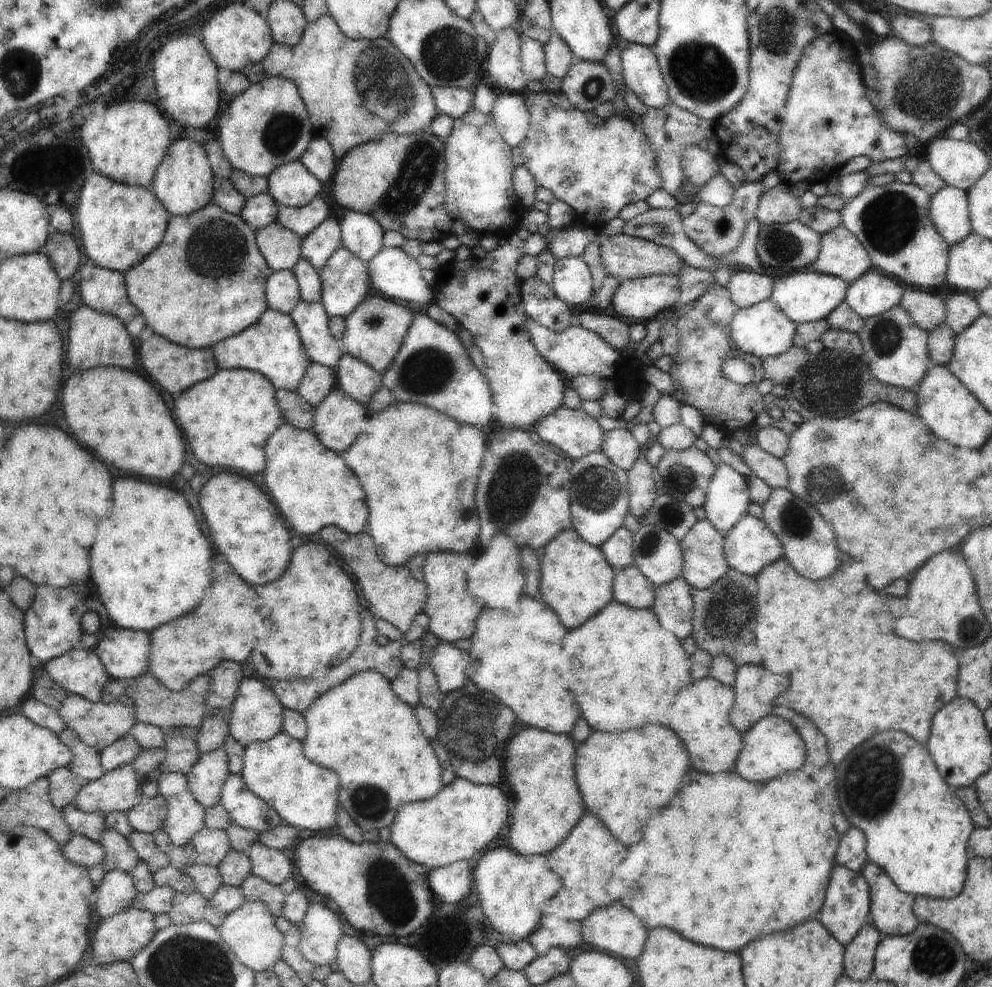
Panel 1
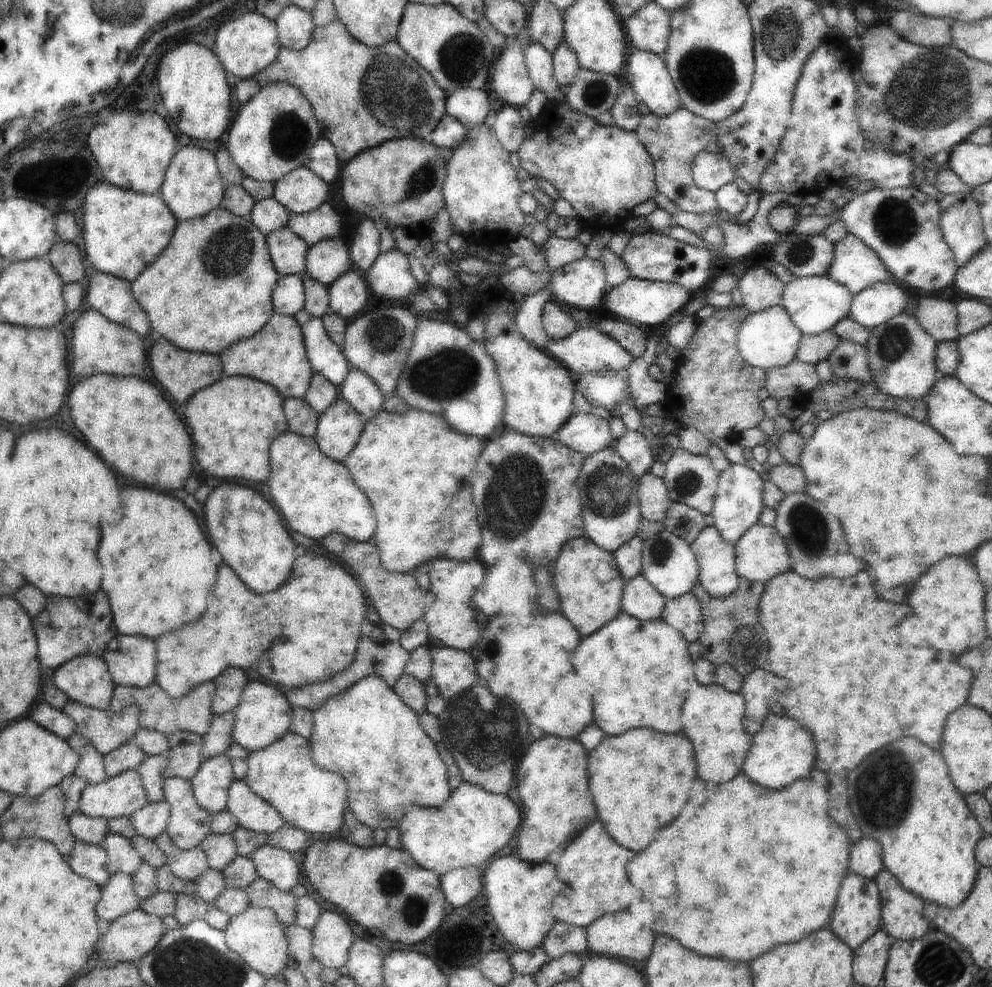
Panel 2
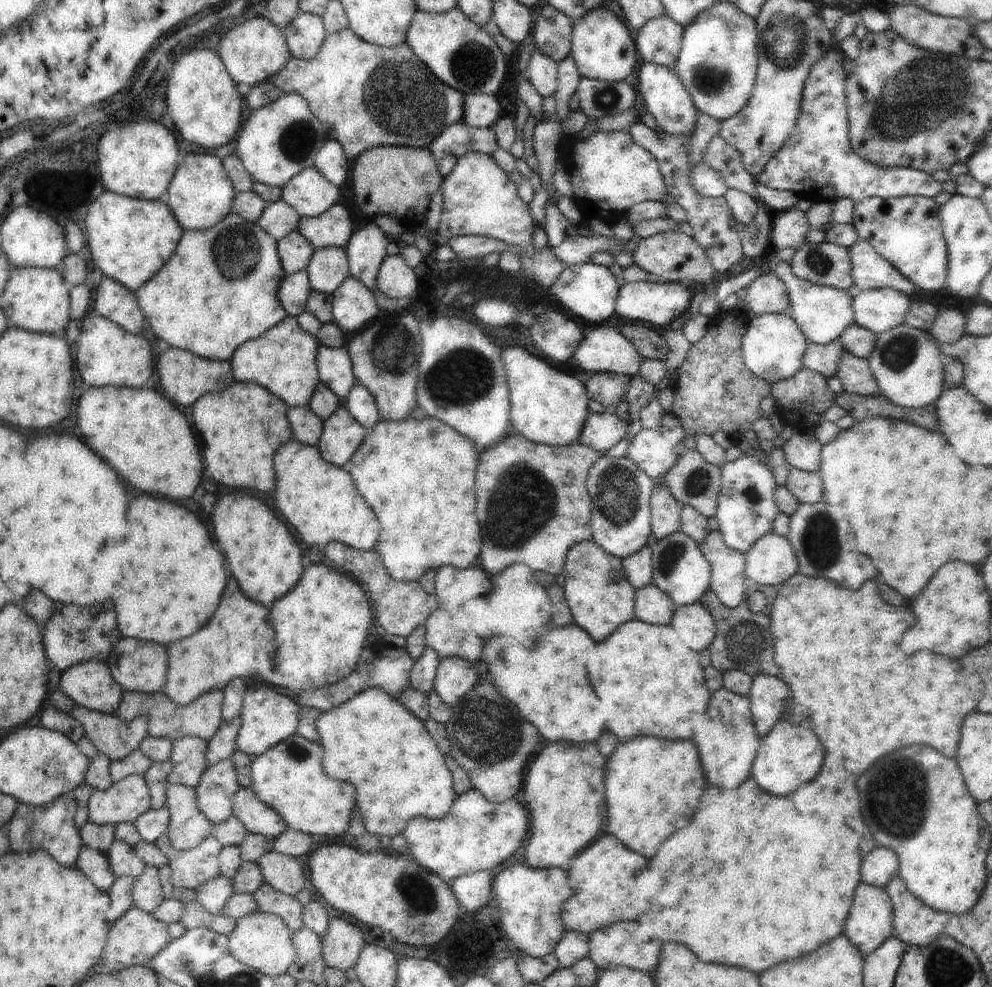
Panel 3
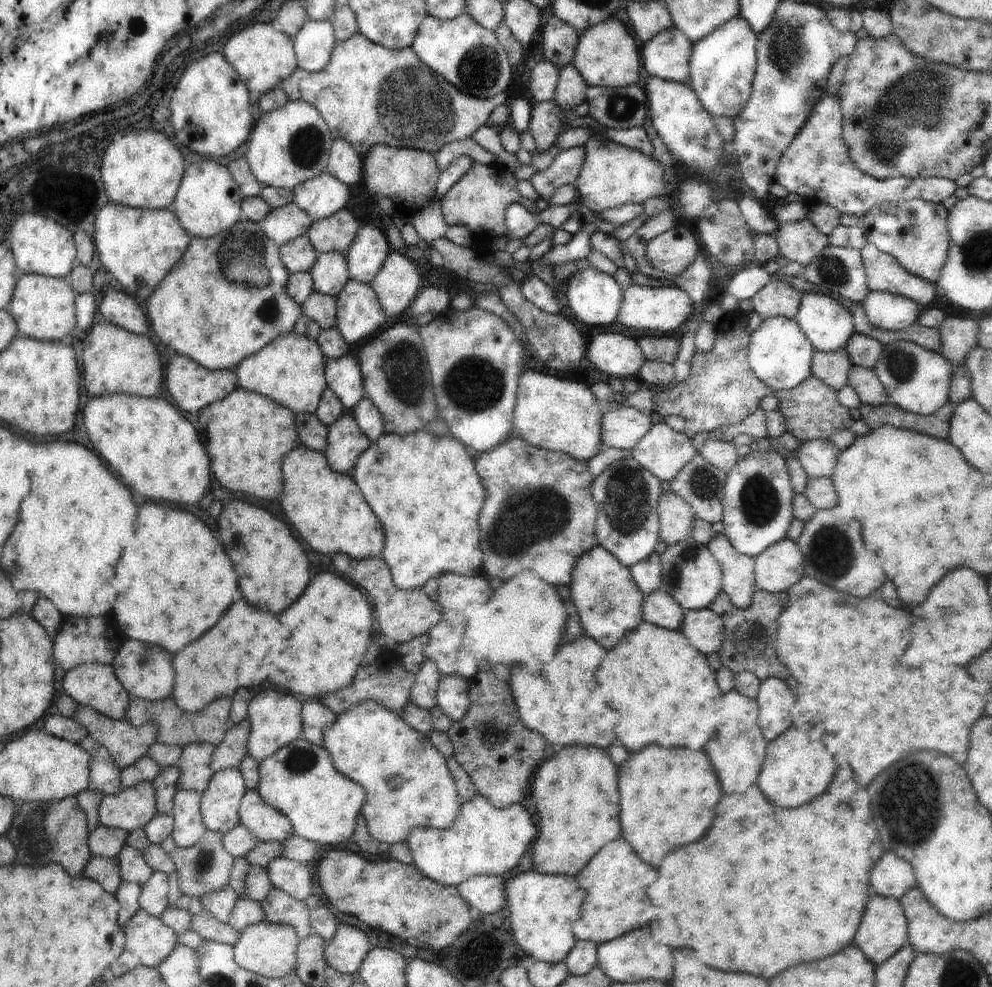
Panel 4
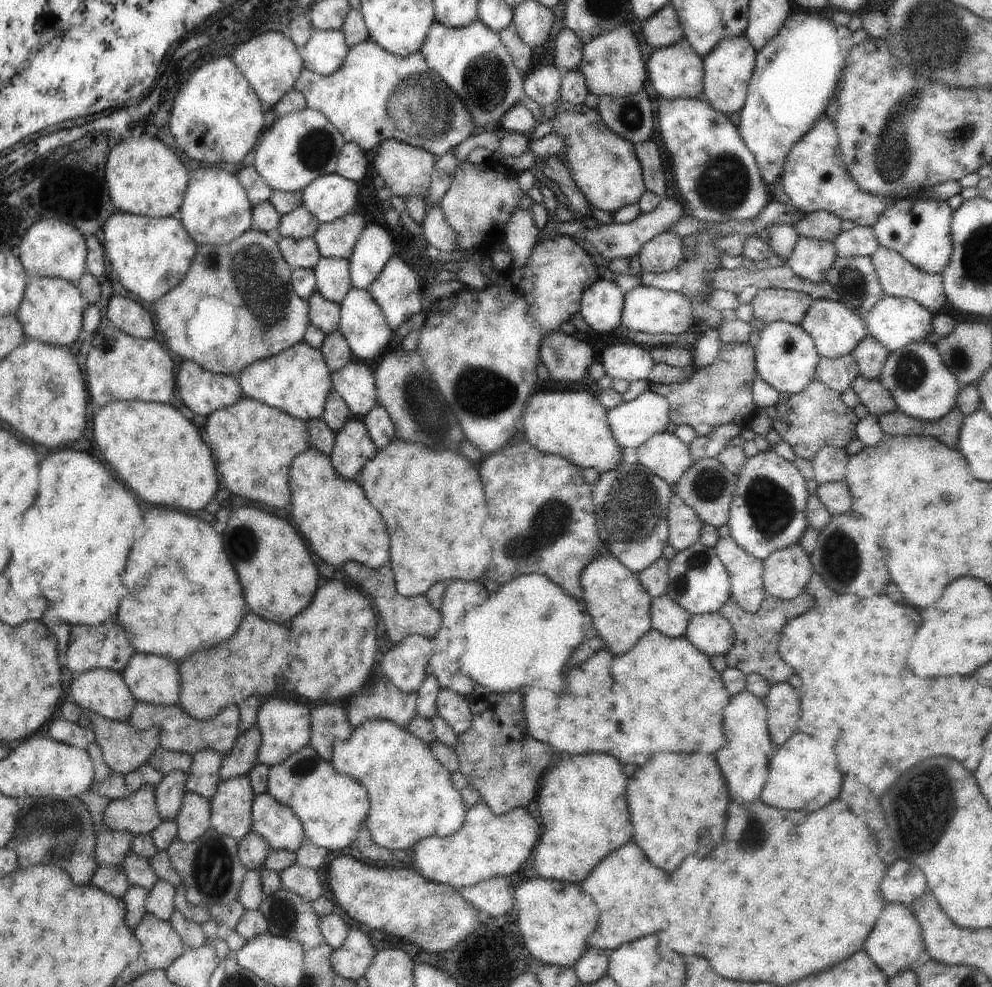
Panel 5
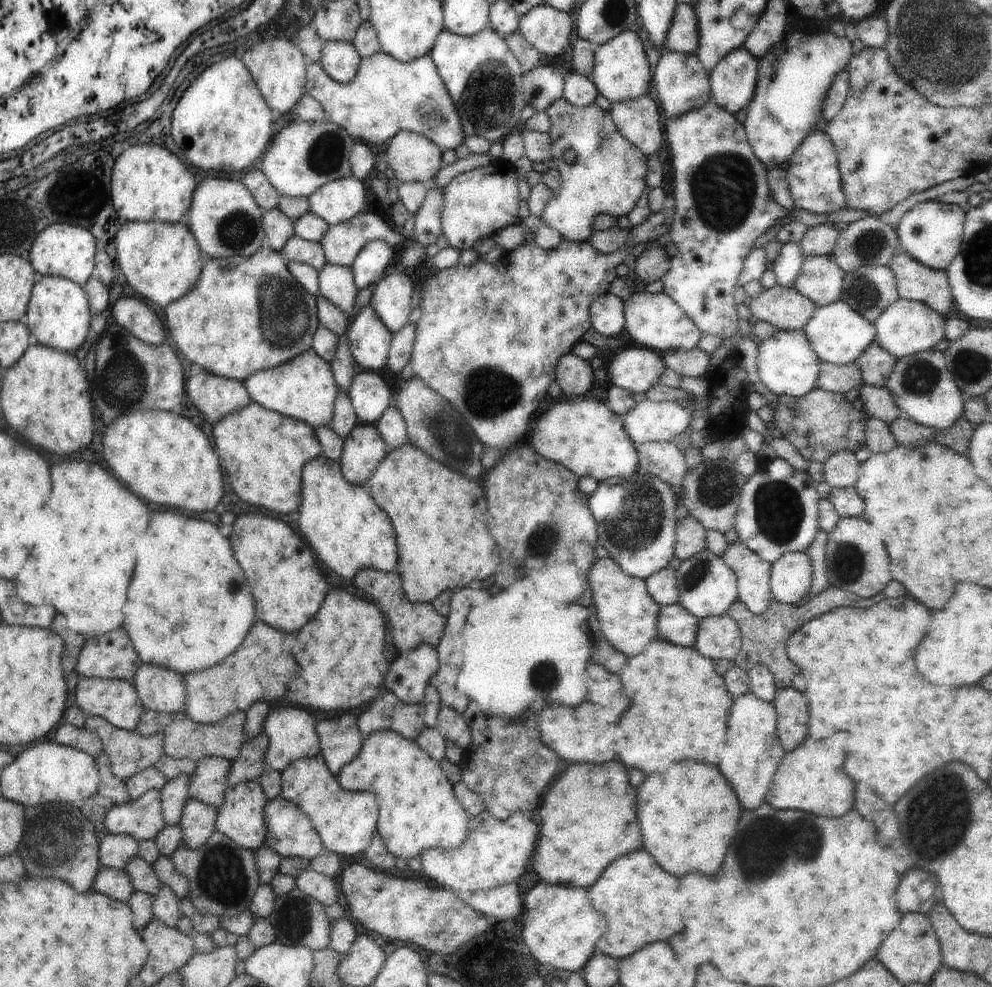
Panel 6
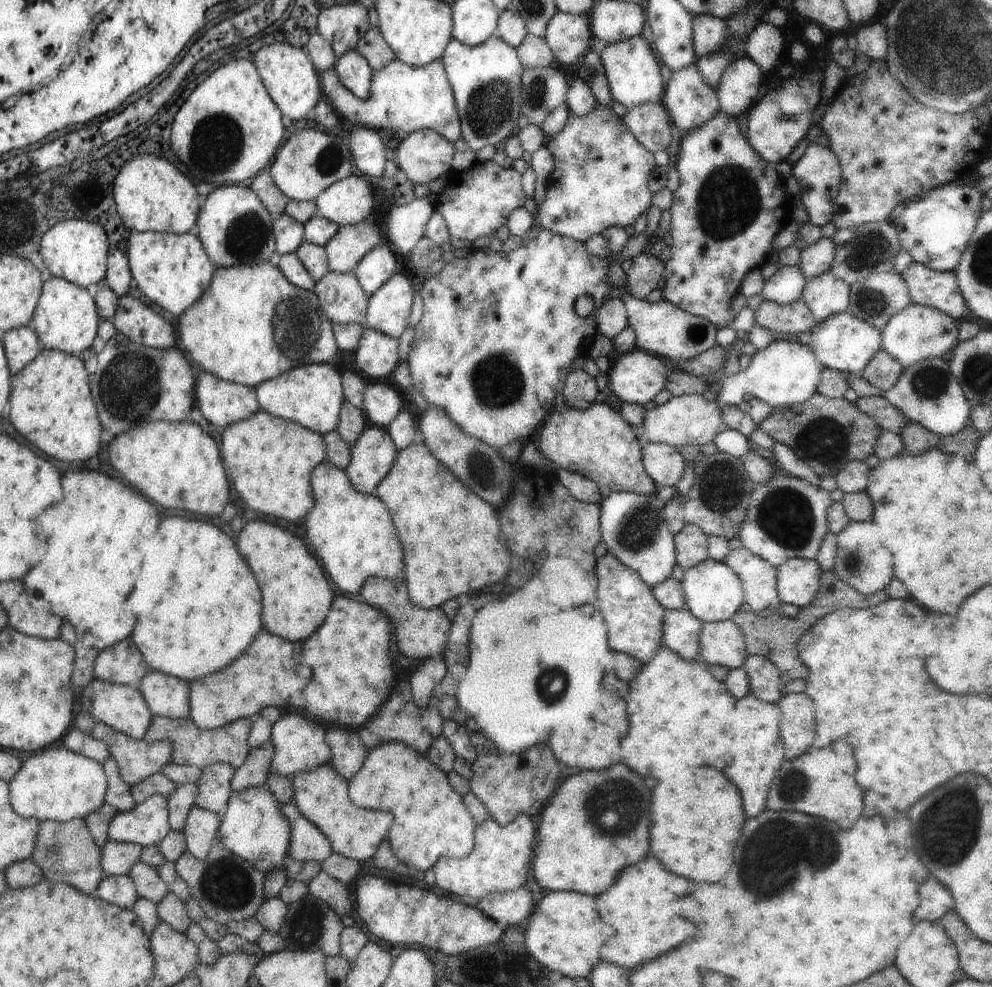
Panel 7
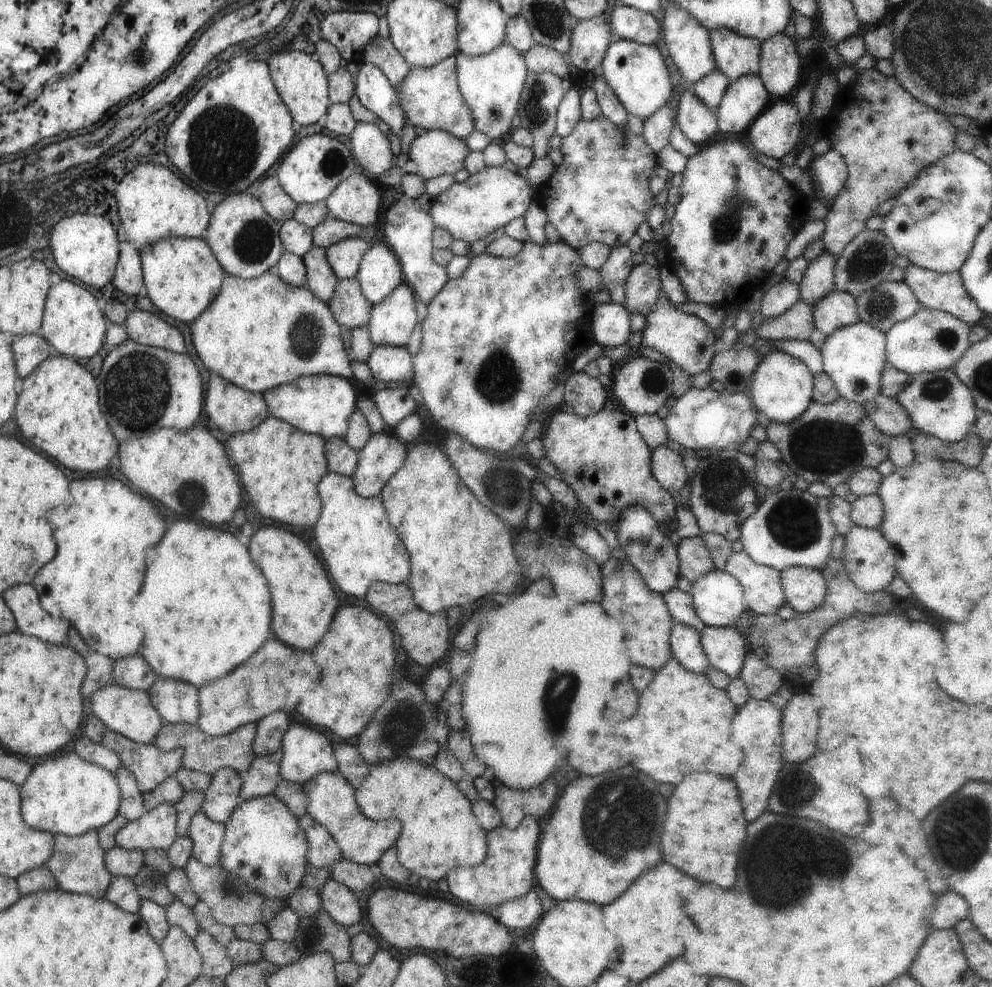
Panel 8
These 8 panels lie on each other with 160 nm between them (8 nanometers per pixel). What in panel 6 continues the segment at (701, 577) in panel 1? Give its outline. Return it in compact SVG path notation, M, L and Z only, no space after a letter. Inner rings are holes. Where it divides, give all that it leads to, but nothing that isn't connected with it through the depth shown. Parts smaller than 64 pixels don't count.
M736 542L729 544L722 554L722 560L729 566L736 575L737 578L737 600L742 601L750 612L755 615L766 612L766 609L773 601L773 594L769 585L770 571L772 565L765 560L762 560L758 553L746 548L742 543Z

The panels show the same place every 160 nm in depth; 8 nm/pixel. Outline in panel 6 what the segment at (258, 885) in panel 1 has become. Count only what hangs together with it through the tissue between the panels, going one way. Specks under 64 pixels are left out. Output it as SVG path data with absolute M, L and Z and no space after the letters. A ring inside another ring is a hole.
M296 887L286 894L277 896L274 899L275 909L267 916L267 919L276 929L276 940L283 945L306 945L316 952L330 944L331 920L324 912L324 905L321 901L314 900Z

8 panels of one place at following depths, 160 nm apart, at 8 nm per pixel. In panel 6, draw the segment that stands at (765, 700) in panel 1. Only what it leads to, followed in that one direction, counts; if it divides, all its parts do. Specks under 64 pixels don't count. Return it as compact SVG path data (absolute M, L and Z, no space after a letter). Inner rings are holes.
M793 687L778 689L771 702L778 713L777 734L785 752L799 746L806 736L808 702L806 695Z

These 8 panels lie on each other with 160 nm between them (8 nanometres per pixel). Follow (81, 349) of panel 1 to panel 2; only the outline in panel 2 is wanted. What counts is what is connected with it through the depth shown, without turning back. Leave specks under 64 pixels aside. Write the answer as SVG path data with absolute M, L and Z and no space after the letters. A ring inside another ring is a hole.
M94 309L81 310L76 315L75 322L69 330L72 340L70 340L70 354L72 354L72 364L74 364L74 374L76 376L92 376L92 374L116 374L116 376L142 376L144 366L146 366L146 348L140 338L140 334L133 329L126 328L124 325L111 321L108 317Z

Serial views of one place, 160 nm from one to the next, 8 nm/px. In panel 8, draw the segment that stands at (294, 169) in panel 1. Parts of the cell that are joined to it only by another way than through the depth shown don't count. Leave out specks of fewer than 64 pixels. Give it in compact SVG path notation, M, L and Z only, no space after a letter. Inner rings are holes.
M364 174L344 179L324 201L330 218L366 228L378 220L380 192Z

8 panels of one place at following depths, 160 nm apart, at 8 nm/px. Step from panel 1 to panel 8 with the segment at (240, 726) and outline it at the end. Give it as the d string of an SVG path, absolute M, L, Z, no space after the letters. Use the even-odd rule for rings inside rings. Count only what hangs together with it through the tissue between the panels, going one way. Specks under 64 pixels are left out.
M294 724L282 737L281 778L303 785L313 776L336 772L340 766L326 734Z

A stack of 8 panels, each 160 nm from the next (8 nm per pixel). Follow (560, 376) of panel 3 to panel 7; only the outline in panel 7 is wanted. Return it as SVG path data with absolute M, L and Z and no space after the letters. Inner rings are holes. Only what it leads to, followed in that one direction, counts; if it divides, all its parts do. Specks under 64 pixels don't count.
M592 403L585 409L568 406L562 413L551 412L538 429L536 446L548 461L596 482L601 500L614 491L649 495L659 489L646 472L636 428L606 403Z

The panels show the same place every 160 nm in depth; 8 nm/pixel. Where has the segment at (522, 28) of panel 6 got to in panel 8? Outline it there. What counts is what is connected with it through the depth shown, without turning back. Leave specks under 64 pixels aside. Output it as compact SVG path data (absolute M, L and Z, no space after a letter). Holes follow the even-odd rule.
M602 16L581 20L572 34L572 52L567 62L582 71L599 71L610 43L610 26Z

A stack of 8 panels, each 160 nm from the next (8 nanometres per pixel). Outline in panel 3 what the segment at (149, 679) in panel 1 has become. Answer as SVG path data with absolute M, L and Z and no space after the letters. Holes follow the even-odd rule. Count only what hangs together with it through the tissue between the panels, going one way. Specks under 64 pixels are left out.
M220 690L205 692L204 695L200 695L187 705L176 704L162 691L157 693L126 691L126 700L122 700L122 708L117 708L116 714L121 717L122 721L147 717L148 734L153 737L164 737L175 741L182 737L193 736L209 741L217 734L221 724L225 722L221 713L223 702L224 692L220 692Z

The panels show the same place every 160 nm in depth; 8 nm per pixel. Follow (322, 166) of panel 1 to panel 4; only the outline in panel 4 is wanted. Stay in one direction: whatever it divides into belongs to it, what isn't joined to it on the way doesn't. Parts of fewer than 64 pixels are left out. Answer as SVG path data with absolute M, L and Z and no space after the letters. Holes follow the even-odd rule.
M334 139L329 150L326 173L331 173L344 184L354 186L362 178L362 157L348 141Z

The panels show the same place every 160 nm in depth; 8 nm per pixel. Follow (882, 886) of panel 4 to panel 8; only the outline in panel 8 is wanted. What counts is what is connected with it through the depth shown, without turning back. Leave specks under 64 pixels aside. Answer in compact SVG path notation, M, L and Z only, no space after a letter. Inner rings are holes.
M946 891L938 898L936 912L931 918L934 929L952 929L958 921L969 918L969 904L954 891Z

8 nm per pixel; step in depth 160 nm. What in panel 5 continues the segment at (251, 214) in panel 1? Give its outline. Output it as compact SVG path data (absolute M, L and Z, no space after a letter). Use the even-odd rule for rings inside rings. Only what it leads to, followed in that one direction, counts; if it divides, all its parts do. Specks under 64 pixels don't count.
M302 207L281 215L277 224L277 233L280 237L303 239L312 237L320 227L321 222L309 211Z

